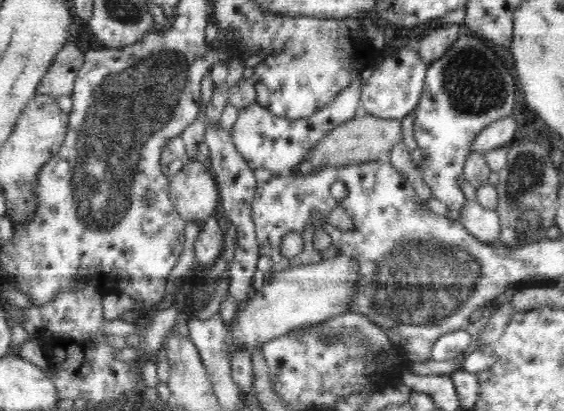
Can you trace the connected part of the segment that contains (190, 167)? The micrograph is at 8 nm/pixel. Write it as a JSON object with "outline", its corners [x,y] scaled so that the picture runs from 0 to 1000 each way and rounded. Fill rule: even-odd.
{"outline":[[[335,389],[300,436],[300,470],[323,538],[346,538],[353,550],[383,511],[387,455],[376,421],[355,389]]]}

